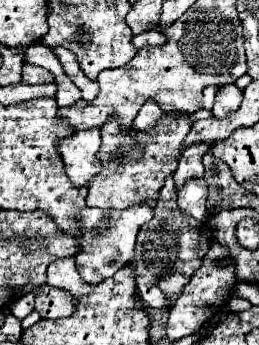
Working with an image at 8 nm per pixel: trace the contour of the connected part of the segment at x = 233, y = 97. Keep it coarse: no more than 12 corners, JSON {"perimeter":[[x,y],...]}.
{"perimeter":[[230,83],[216,91],[212,115],[224,119],[242,103],[242,91]]}

